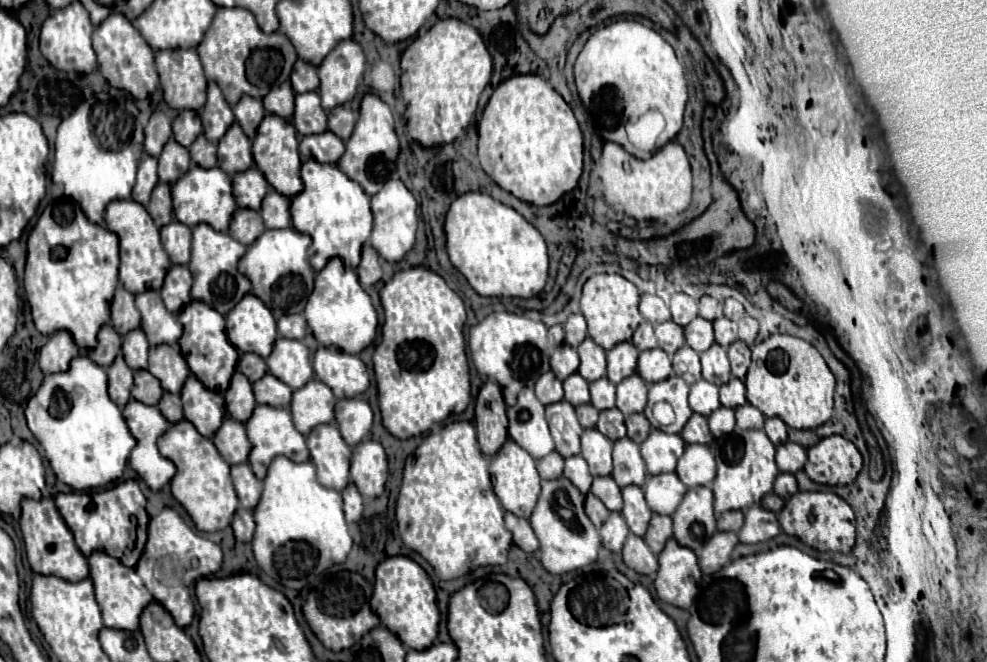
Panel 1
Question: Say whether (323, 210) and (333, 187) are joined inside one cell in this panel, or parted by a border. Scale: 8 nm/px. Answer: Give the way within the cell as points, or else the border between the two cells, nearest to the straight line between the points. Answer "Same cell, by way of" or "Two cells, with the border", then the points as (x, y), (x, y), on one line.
Same cell, by way of (327, 199)

